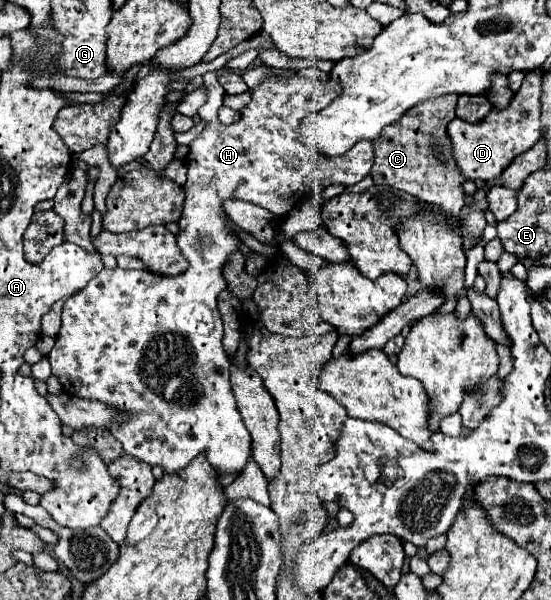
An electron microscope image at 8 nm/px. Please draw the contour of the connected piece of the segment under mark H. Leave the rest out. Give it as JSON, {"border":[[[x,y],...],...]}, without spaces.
{"border":[[[208,71],[204,75],[204,87],[206,87],[206,103],[200,107],[198,115],[204,119],[206,127],[204,131],[200,133],[200,137],[196,138],[189,145],[189,153],[186,157],[186,166],[188,173],[188,181],[184,185],[184,191],[186,191],[186,205],[184,205],[184,213],[182,213],[182,219],[178,221],[180,225],[180,233],[178,233],[178,245],[184,253],[184,257],[190,261],[190,267],[188,271],[184,271],[182,275],[176,275],[176,277],[163,277],[152,273],[152,271],[136,271],[136,269],[102,269],[80,293],[76,293],[74,297],[68,297],[68,301],[64,303],[64,309],[62,309],[62,329],[56,337],[56,345],[54,349],[50,351],[50,365],[52,365],[52,375],[60,379],[62,383],[62,389],[74,397],[84,397],[84,399],[96,399],[116,411],[126,411],[128,413],[128,419],[124,423],[114,423],[114,427],[110,427],[110,433],[122,443],[124,451],[132,457],[138,457],[140,461],[146,461],[148,465],[160,465],[166,473],[174,473],[182,467],[186,467],[198,453],[206,453],[208,461],[212,463],[212,467],[216,467],[220,473],[240,473],[244,467],[246,467],[246,461],[248,461],[248,455],[250,455],[250,433],[248,429],[244,427],[244,421],[240,417],[240,411],[236,409],[236,399],[232,395],[232,387],[230,387],[230,359],[226,357],[224,349],[222,349],[222,337],[224,337],[224,329],[222,329],[222,319],[220,319],[220,313],[218,313],[218,307],[216,307],[216,299],[218,299],[218,293],[222,289],[226,289],[226,281],[224,281],[224,275],[222,275],[222,267],[228,263],[228,257],[230,253],[234,253],[238,249],[238,237],[234,233],[234,229],[230,227],[228,223],[228,217],[222,209],[222,201],[226,197],[238,197],[242,201],[250,201],[254,205],[260,205],[260,207],[274,207],[274,203],[278,201],[280,197],[280,217],[288,215],[294,205],[298,205],[304,195],[306,195],[306,179],[308,179],[308,193],[316,193],[316,191],[322,191],[322,187],[328,187],[328,185],[354,185],[358,181],[362,181],[368,173],[370,173],[370,167],[374,163],[374,145],[372,141],[368,139],[362,139],[358,141],[356,145],[352,145],[344,155],[340,157],[320,157],[318,151],[314,151],[312,147],[306,147],[302,141],[300,141],[300,135],[298,135],[298,129],[300,129],[300,123],[302,119],[306,119],[308,115],[312,113],[318,113],[322,111],[324,107],[328,107],[340,93],[342,93],[342,87],[334,81],[334,79],[326,79],[326,81],[320,81],[316,77],[300,77],[300,75],[290,75],[290,77],[264,77],[254,89],[252,89],[252,101],[240,111],[242,113],[242,119],[238,123],[232,123],[232,125],[222,125],[218,121],[218,109],[222,107],[222,99],[224,99],[224,91],[222,91],[222,85],[218,83],[218,77],[220,73],[218,71]]]}

